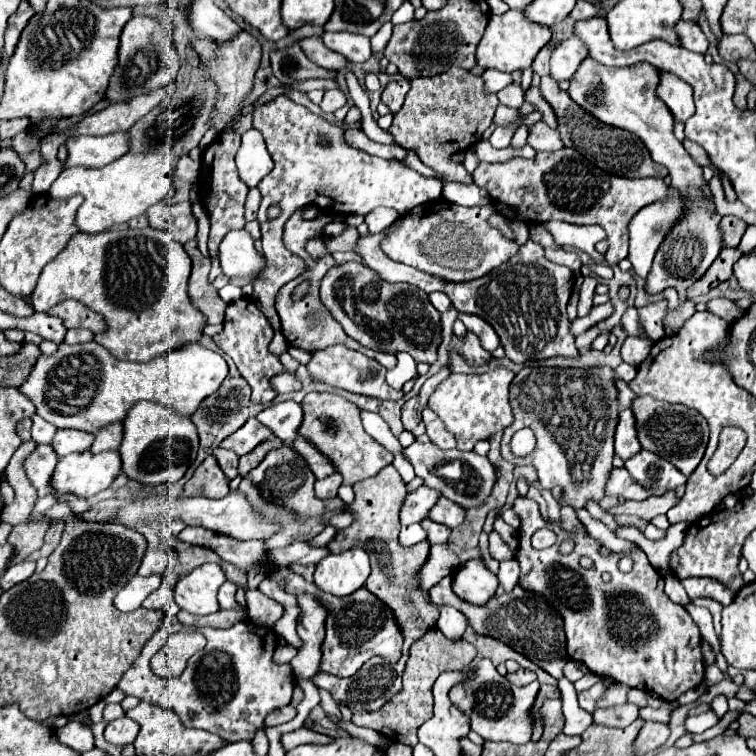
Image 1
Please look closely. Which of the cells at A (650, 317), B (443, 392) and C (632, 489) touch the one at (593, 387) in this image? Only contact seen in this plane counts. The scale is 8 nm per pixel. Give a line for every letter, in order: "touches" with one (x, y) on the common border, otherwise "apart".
A: apart
B: touches (510, 403)
C: touches (607, 480)

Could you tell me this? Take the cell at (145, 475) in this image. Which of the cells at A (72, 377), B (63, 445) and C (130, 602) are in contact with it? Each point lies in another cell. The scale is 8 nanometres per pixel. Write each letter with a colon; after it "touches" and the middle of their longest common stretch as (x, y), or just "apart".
A: touches (155, 402)
B: apart
C: apart

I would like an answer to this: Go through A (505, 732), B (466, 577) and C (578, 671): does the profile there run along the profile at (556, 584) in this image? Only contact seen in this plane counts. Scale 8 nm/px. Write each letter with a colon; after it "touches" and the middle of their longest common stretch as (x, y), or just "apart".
A: apart
B: apart
C: touches (581, 662)

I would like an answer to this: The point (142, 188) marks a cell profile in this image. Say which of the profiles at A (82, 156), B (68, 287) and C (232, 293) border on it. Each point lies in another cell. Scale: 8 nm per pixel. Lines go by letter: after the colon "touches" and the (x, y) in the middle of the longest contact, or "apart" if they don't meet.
A: touches (96, 167)
B: touches (91, 232)
C: apart

